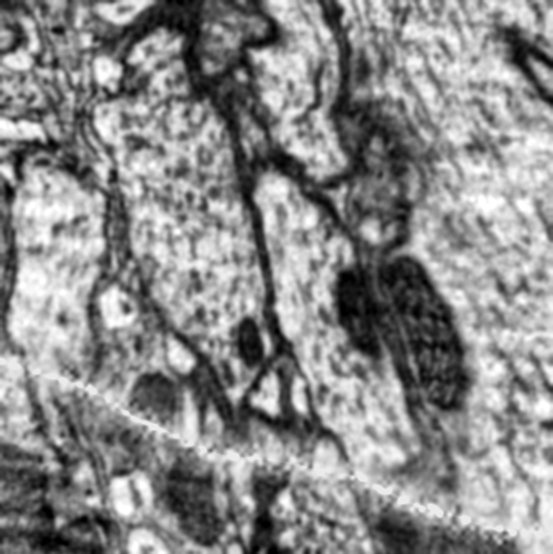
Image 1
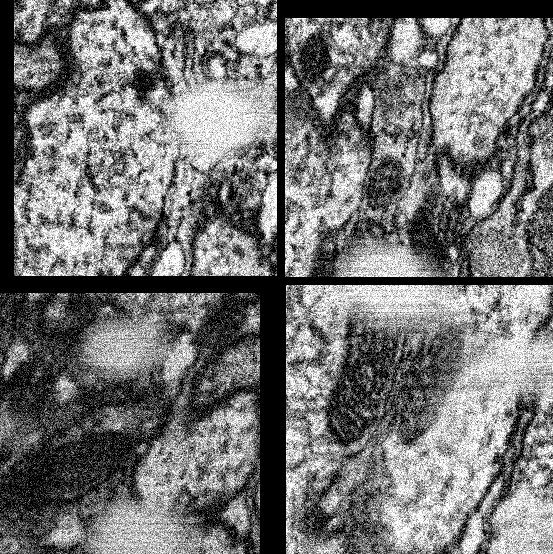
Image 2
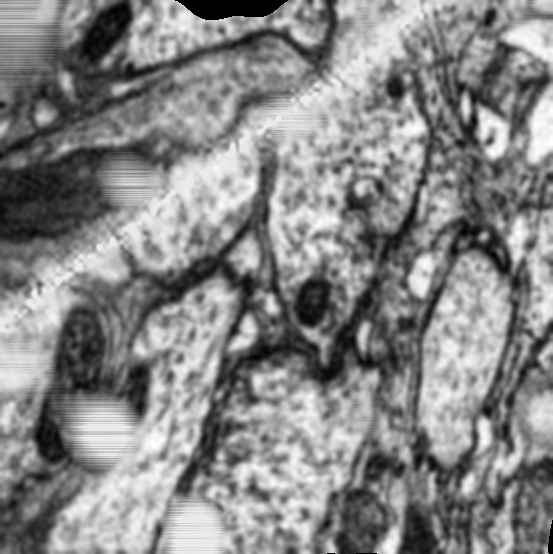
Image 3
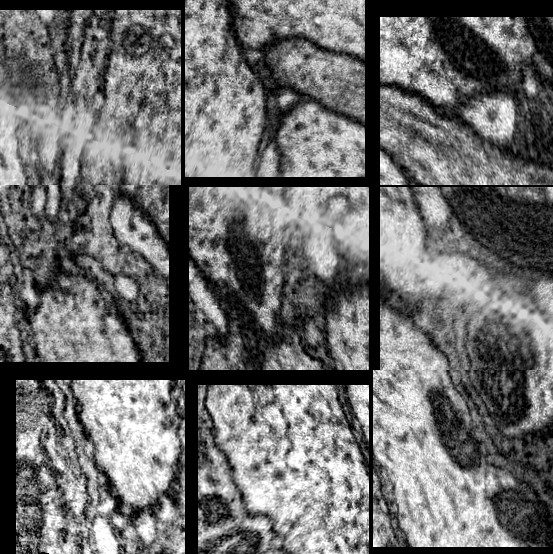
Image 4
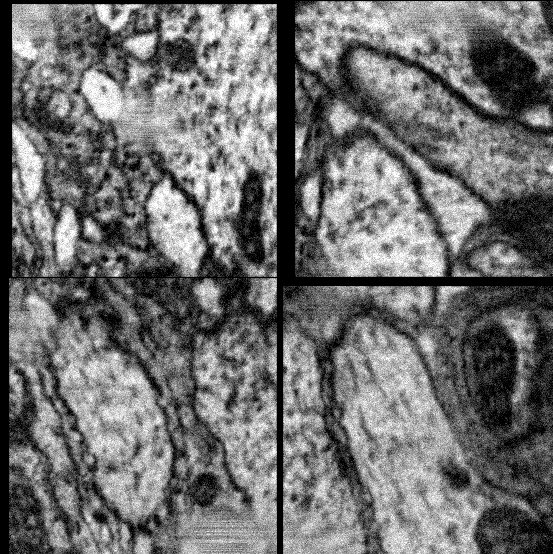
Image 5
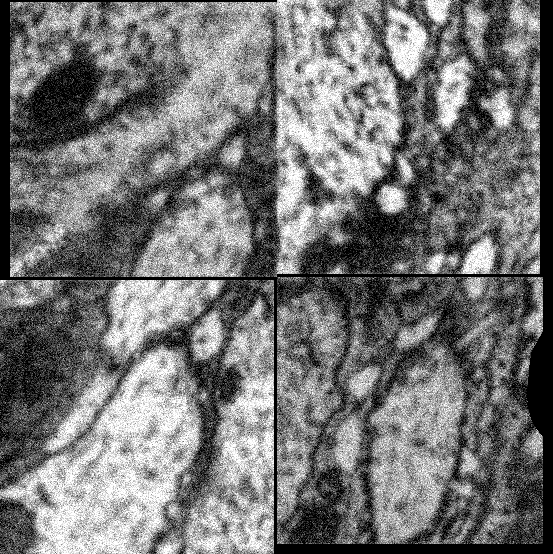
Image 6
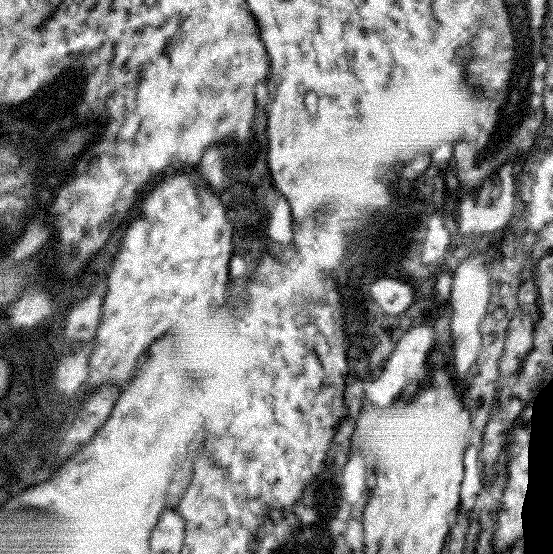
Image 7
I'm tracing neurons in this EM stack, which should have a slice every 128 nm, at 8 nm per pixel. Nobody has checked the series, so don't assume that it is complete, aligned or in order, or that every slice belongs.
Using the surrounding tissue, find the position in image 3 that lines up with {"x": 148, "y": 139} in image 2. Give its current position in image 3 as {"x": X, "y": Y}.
{"x": 403, "y": 144}

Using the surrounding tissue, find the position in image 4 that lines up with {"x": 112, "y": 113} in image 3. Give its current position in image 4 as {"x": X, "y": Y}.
{"x": 453, "y": 134}

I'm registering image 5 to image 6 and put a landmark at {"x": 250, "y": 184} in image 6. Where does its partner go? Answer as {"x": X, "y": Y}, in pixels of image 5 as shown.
{"x": 331, "y": 176}

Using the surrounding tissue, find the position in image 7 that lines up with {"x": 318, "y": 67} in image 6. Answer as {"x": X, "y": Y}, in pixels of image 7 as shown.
{"x": 353, "y": 64}

